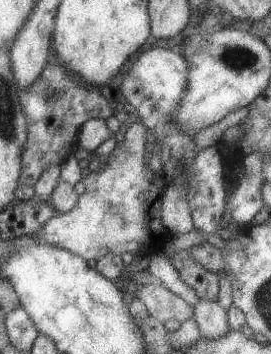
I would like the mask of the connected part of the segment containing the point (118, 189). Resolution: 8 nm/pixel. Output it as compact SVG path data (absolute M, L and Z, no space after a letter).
M142 122L131 123L125 131L124 141L116 144L112 154L106 157L108 165L100 171L85 172L85 191L79 195L76 207L53 215L42 229L28 233L28 237L80 255L86 261L98 261L108 254L131 253L135 257L151 257L162 253L174 237L162 223L162 198L167 178L154 173L144 161L147 133L148 128Z

